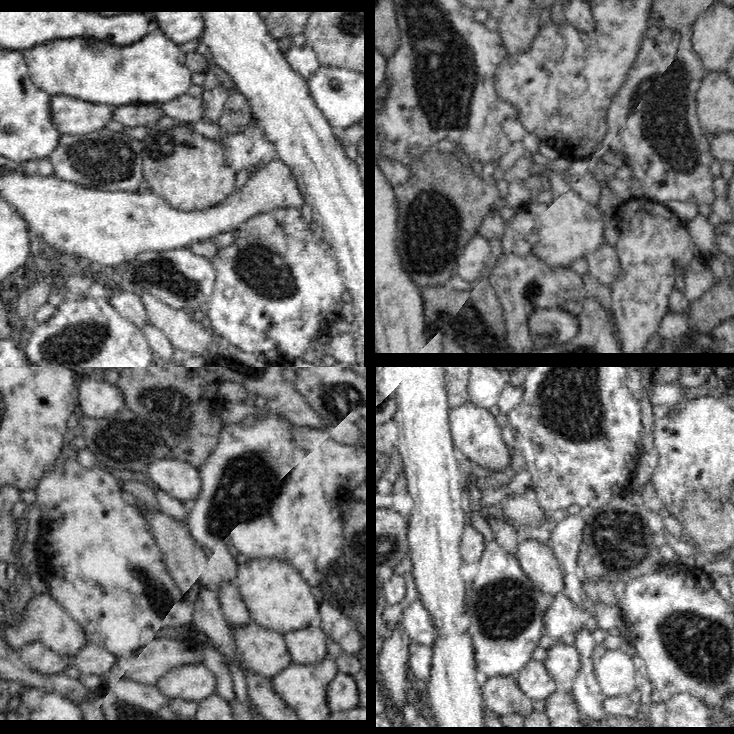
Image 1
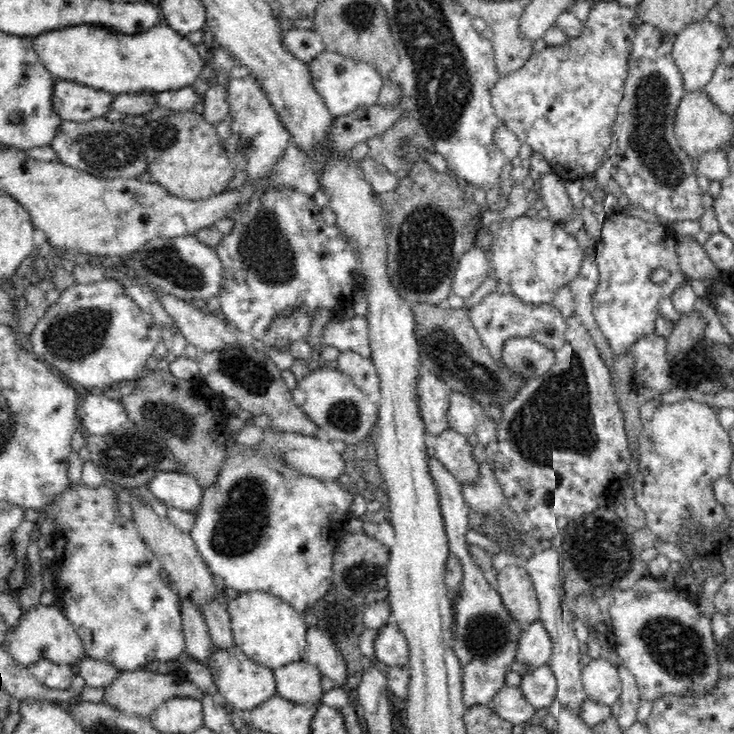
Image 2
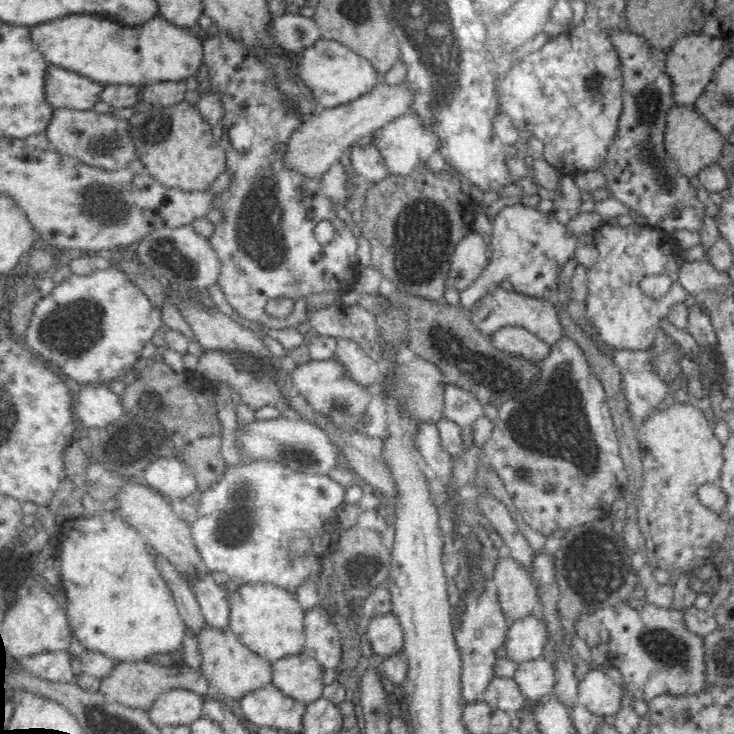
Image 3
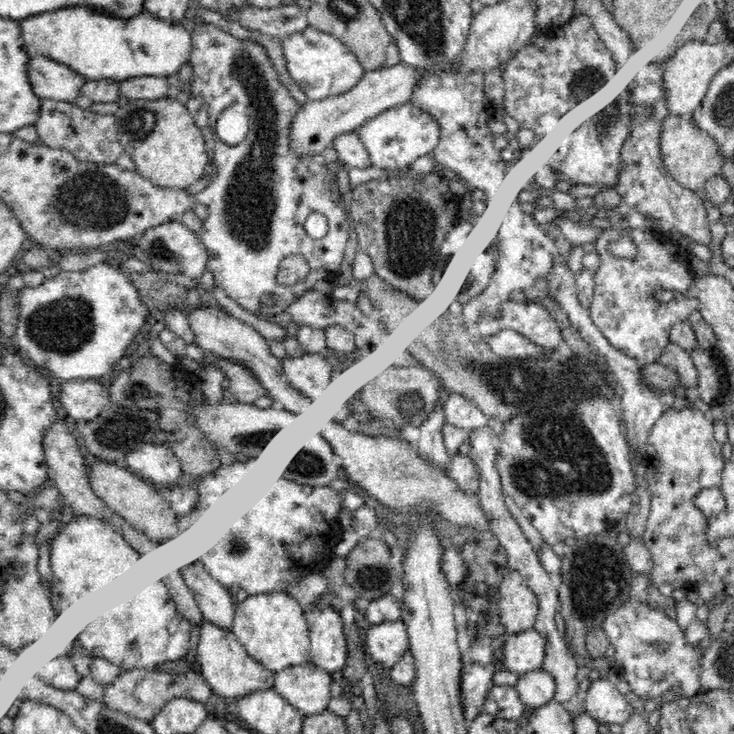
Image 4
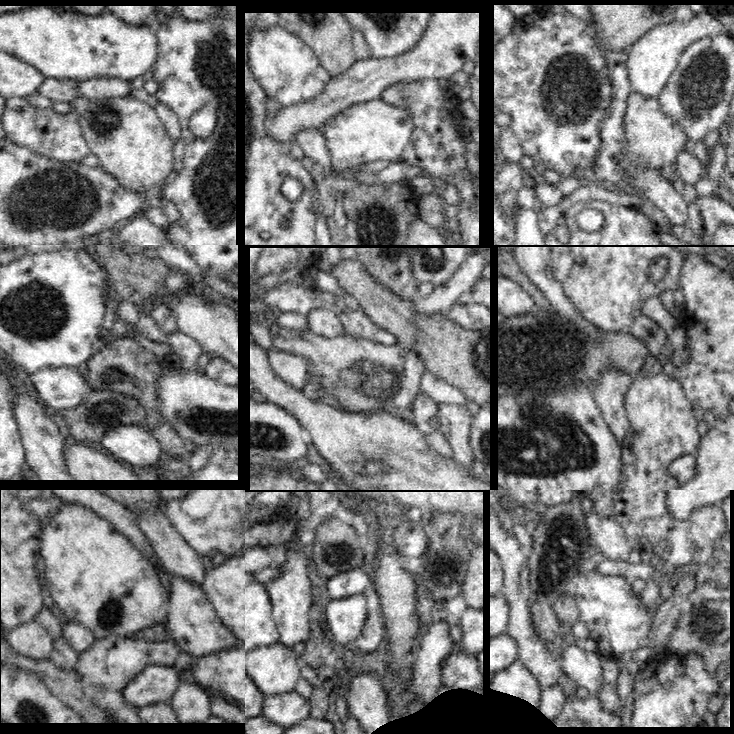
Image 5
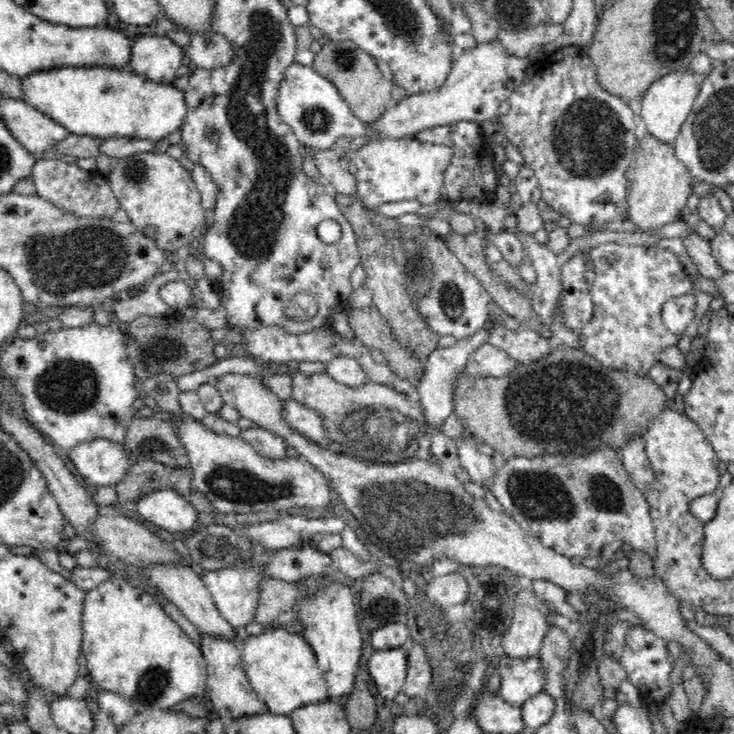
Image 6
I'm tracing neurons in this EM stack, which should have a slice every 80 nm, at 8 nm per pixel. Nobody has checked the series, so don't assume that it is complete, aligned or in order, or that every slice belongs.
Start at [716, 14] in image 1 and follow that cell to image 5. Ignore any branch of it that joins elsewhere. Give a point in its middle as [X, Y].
[652, 60]

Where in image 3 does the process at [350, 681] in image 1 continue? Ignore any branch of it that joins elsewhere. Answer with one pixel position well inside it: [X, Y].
[321, 719]

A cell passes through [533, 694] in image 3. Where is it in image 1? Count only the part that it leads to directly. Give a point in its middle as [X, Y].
[563, 663]

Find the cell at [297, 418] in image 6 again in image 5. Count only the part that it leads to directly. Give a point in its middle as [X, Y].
[295, 370]

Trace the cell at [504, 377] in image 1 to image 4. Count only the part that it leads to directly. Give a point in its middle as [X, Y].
[462, 413]

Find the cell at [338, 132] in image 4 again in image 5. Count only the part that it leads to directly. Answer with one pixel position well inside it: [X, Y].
[458, 31]

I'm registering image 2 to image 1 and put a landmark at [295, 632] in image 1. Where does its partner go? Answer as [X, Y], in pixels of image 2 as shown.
[288, 664]

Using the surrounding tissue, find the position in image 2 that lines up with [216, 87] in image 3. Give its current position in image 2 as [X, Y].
[215, 96]

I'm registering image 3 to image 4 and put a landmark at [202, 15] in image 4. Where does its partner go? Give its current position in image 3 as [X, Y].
[211, 24]

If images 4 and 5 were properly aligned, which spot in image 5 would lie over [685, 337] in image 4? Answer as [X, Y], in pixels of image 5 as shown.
[662, 306]

